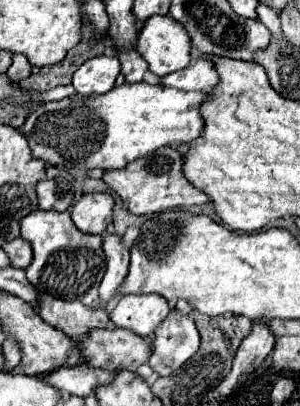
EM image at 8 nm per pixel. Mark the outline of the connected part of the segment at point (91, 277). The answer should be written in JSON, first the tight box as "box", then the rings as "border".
{"box":[22,210,106,308],"border":[[[34,210],[22,218],[22,238],[32,244],[34,260],[26,268],[28,280],[38,288],[40,294],[50,294],[62,300],[78,300],[90,308],[102,308],[98,286],[106,270],[106,256],[102,250],[102,236],[80,232],[70,212],[56,210]]]}

